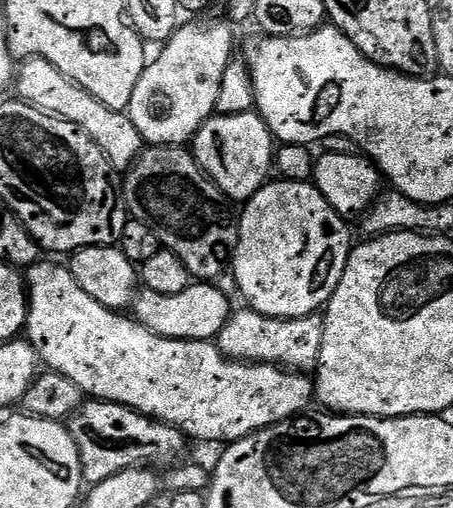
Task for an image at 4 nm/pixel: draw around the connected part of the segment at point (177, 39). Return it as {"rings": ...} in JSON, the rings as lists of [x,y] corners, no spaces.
{"rings":[[[222,18],[206,22],[190,22],[179,25],[172,37],[161,47],[158,59],[151,61],[145,72],[136,80],[136,88],[132,92],[132,100],[128,113],[132,124],[136,124],[136,132],[140,132],[143,143],[151,146],[180,146],[198,134],[198,129],[206,119],[217,111],[216,99],[220,96],[220,80],[224,80],[224,72],[232,61],[230,54],[234,50],[235,27]]]}

